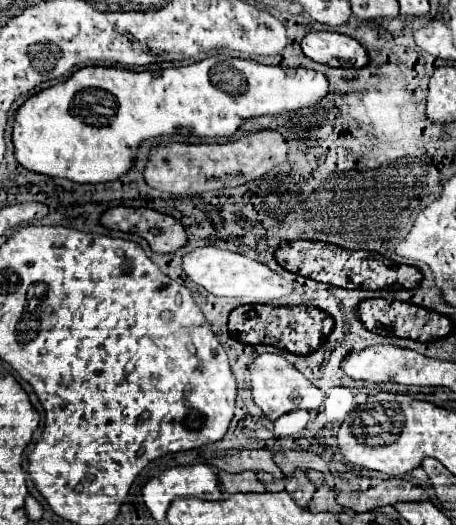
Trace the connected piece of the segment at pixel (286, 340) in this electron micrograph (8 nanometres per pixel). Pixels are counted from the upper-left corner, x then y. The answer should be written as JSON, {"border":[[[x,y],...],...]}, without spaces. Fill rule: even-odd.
{"border":[[[241,305],[231,311],[229,315],[229,333],[231,337],[239,339],[245,345],[273,345],[283,351],[289,351],[293,355],[309,355],[313,353],[331,333],[333,329],[333,319],[317,309],[317,307],[307,307],[307,305],[297,305],[297,307],[271,307],[271,305]],[[249,311],[255,311],[257,315],[249,317]]]}

